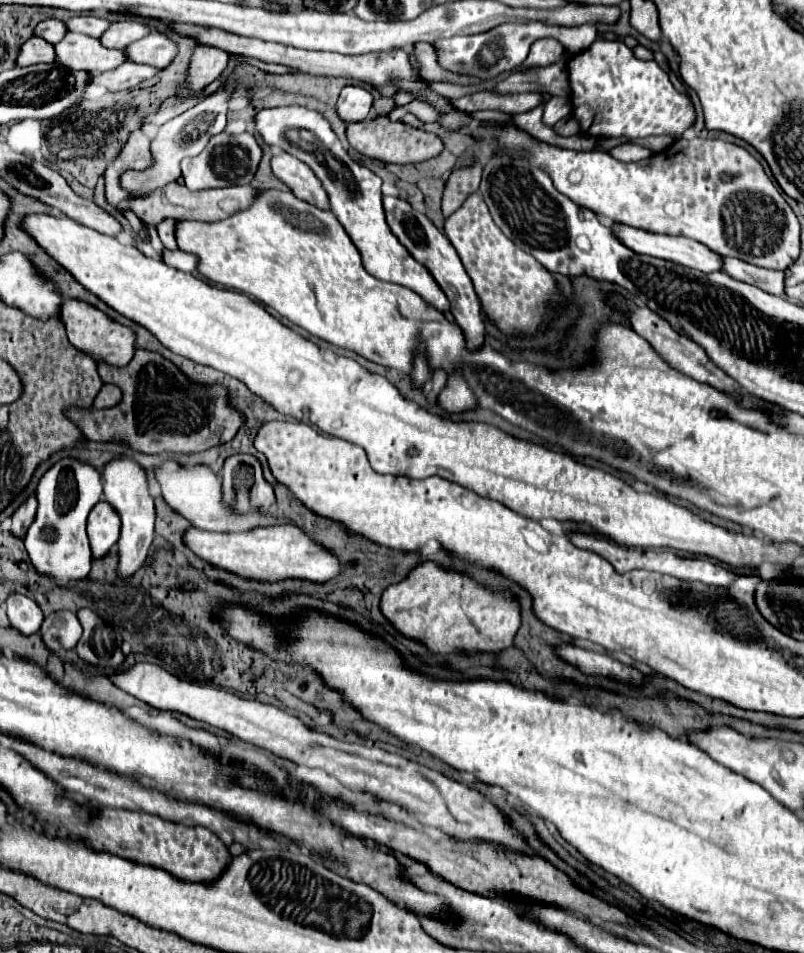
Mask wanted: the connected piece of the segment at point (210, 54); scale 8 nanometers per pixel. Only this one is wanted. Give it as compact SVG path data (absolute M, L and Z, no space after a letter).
M205 45L197 47L189 65L189 75L195 75L195 77L189 77L189 83L191 83L189 87L193 91L199 91L203 85L217 79L219 73L225 71L227 61L229 61L229 55L223 49L205 47Z

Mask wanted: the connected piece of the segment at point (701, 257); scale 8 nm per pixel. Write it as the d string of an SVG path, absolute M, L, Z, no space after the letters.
M613 223L611 231L615 233L615 237L619 237L619 241L623 241L623 245L627 245L629 249L635 249L635 253L667 259L677 265L697 269L703 273L721 271L721 257L709 247L693 239L647 233L643 229L635 229L635 227L619 225L619 223Z

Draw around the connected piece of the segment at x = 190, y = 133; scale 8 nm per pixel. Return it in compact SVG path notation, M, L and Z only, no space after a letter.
M231 87L211 95L207 99L203 99L193 109L189 109L189 111L177 115L175 119L167 121L165 125L161 125L157 135L155 135L155 139L151 141L153 163L147 169L143 169L143 171L129 169L129 171L121 173L119 183L123 185L123 189L127 189L127 193L131 193L131 197L143 197L143 195L151 193L151 189L159 189L161 185L169 185L171 181L177 181L181 177L181 169L179 169L181 159L199 155L207 147L207 141L211 139L211 135L221 133L225 129L229 93L231 93Z

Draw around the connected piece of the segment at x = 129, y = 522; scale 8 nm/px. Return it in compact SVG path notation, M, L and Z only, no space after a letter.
M117 457L103 467L103 493L107 503L111 503L121 517L121 539L119 547L119 575L131 577L135 573L153 543L153 523L155 523L155 503L149 493L149 473L133 457Z

